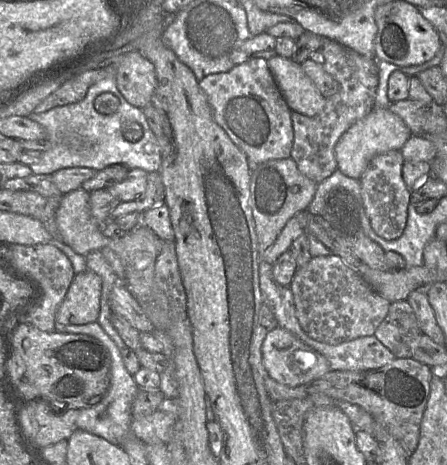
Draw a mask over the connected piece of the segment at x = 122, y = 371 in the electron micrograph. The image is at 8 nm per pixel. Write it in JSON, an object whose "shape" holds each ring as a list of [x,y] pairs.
{"shape":[[[97,322],[83,325],[55,324],[55,332],[86,334],[100,341],[107,348],[111,359],[109,388],[99,403],[90,408],[79,410],[76,425],[80,430],[101,437],[111,444],[122,447],[125,439],[129,436],[133,436],[131,433],[132,406],[138,393],[138,386],[133,376],[128,373],[123,364],[120,350]]]}

